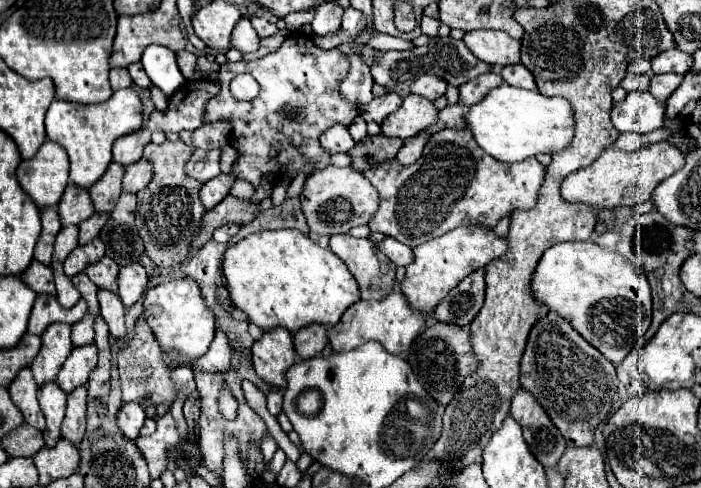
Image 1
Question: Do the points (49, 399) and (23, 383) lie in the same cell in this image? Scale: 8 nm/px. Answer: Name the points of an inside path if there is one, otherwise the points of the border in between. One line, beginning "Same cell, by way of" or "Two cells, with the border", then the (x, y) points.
Two cells, with the border (39, 387), (38, 402), (45, 416), (45, 430), (43, 431)

